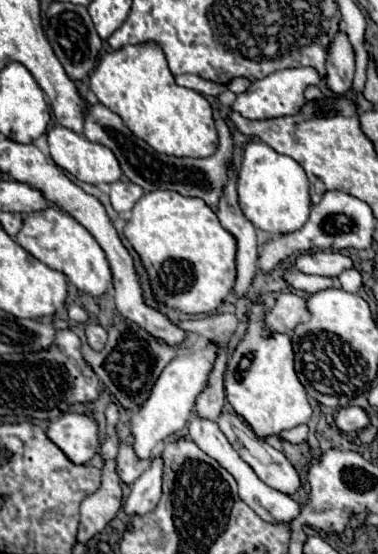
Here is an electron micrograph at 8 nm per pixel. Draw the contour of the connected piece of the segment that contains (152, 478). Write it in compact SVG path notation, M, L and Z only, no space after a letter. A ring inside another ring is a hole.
M153 457L149 469L131 485L131 495L125 501L127 515L145 515L161 499L161 477L163 477L163 459Z

